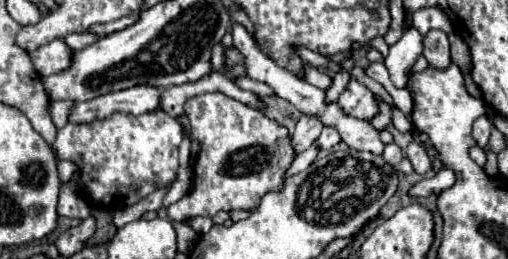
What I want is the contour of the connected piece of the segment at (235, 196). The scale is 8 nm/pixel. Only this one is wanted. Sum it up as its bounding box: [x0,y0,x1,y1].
[167,94,295,222]

